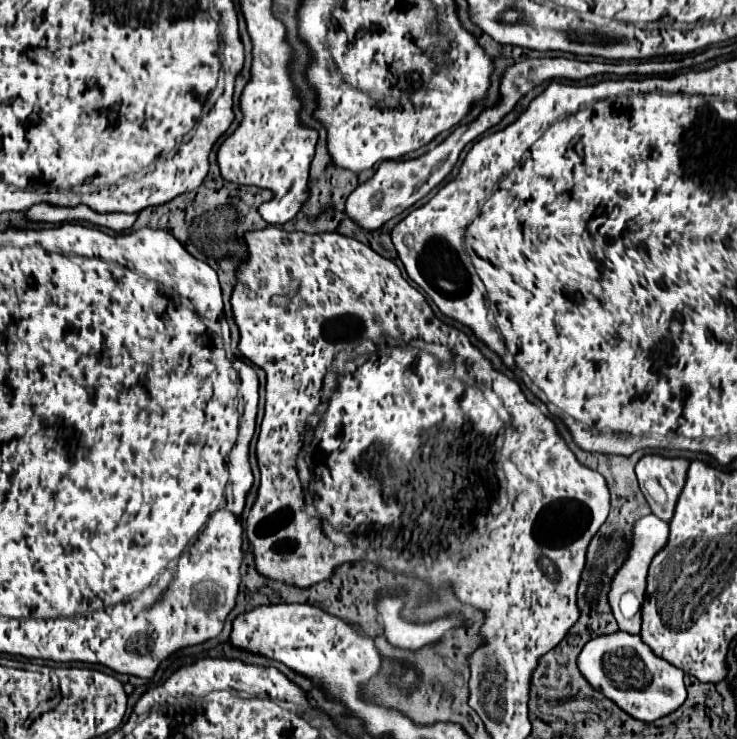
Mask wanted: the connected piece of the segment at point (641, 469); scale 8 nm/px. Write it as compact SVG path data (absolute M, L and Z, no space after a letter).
M645 455L639 463L637 463L637 479L643 485L647 479L657 479L661 483L661 487L667 491L667 503L665 505L657 505L649 495L649 505L653 515L657 515L663 521L671 521L677 499L681 495L681 489L685 485L685 475L687 475L687 467L689 461L687 459L667 459L667 457L659 457L659 455Z

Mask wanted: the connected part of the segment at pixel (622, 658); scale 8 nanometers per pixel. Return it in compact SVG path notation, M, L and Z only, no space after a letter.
M617 631L613 635L595 637L583 647L577 665L583 677L597 691L615 701L633 719L645 723L653 723L655 719L673 713L677 707L683 705L687 697L683 685L683 671L651 653L651 649L641 641L639 635Z

